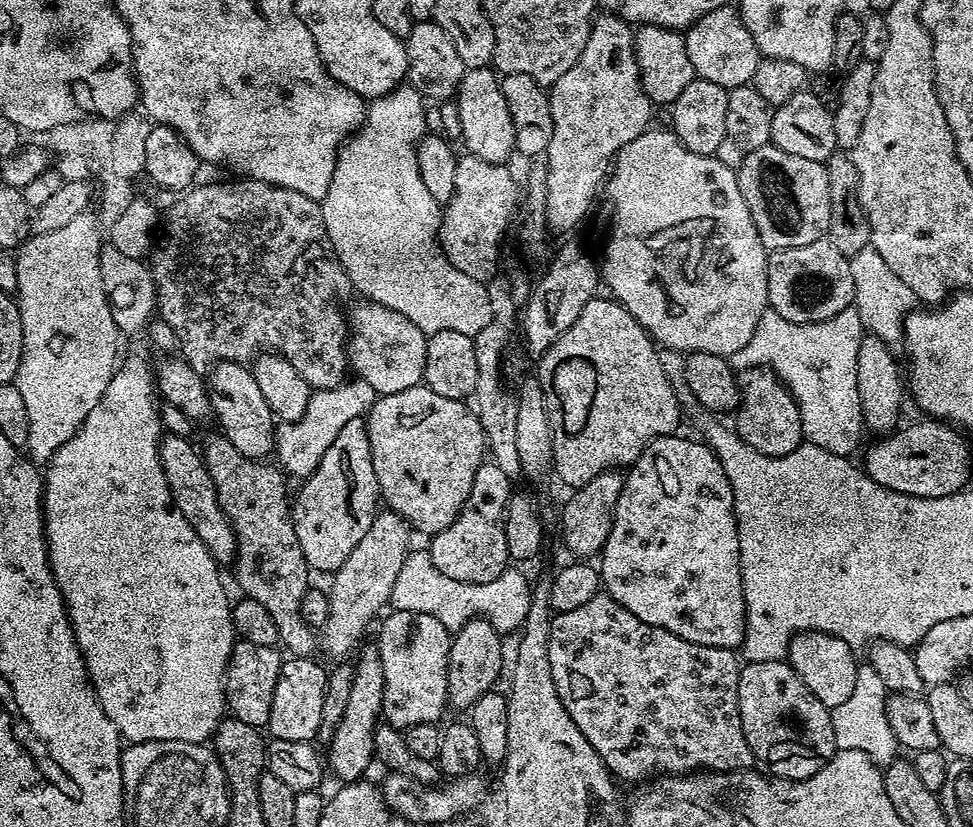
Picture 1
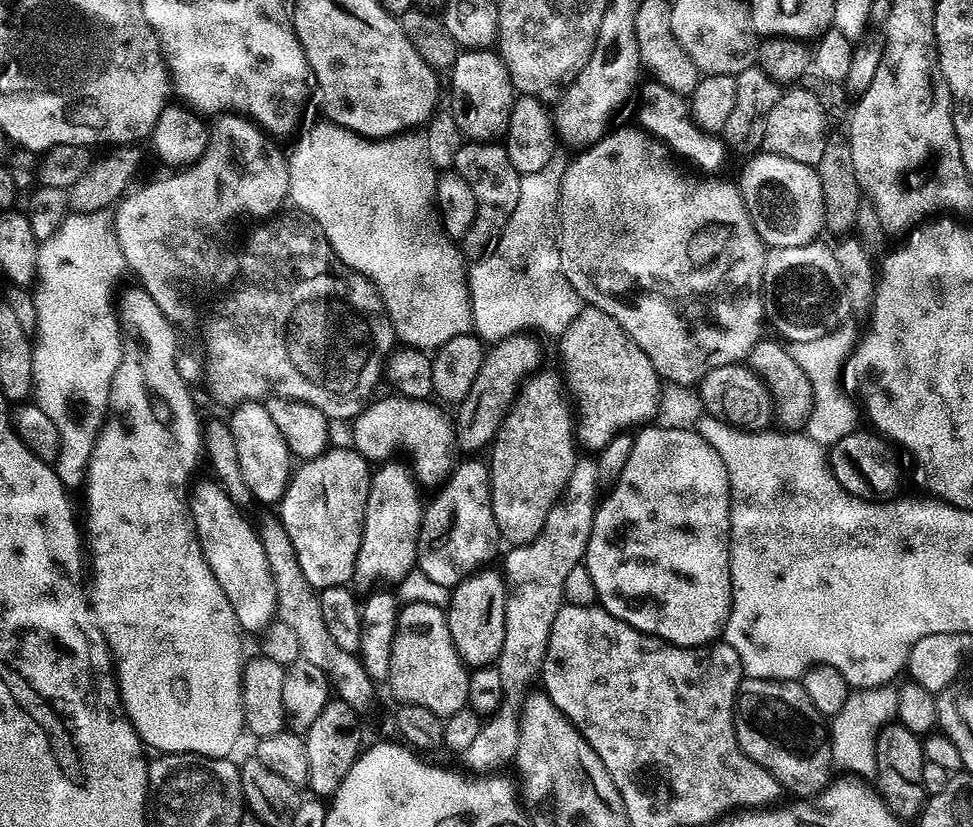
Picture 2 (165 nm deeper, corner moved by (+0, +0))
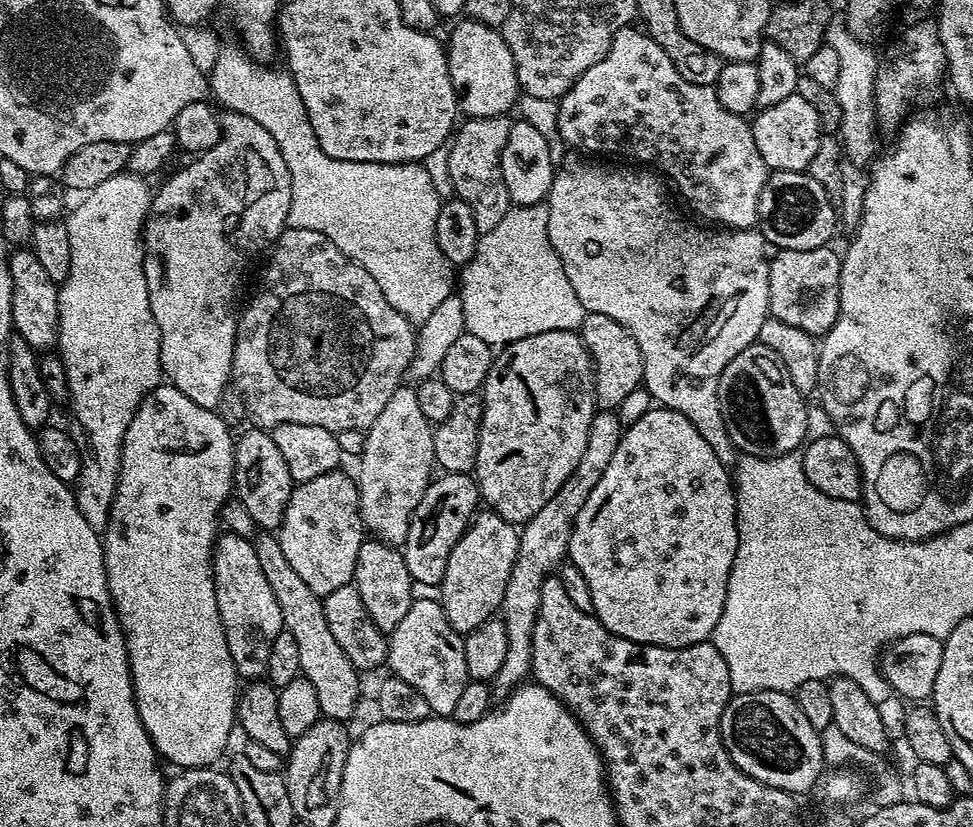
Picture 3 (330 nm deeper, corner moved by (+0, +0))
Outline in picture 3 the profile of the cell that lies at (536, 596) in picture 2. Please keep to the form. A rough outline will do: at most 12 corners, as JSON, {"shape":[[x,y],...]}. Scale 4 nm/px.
{"shape":[[592,417],[568,481],[519,529],[502,619],[504,698],[529,679],[547,576],[568,555],[578,514],[622,435]]}

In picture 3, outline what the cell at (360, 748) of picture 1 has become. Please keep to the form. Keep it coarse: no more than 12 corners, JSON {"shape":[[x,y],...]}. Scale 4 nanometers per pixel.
{"shape":[[360,543],[353,581],[378,630],[390,634],[413,602],[404,553]]}

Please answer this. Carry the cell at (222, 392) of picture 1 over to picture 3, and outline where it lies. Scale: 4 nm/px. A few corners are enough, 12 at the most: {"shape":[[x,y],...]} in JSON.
{"shape":[[263,427],[237,435],[234,496],[276,530],[294,487]]}

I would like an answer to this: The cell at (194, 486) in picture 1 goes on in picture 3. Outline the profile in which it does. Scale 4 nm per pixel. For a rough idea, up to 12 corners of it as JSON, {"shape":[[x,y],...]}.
{"shape":[[224,530],[212,581],[232,661],[268,671],[283,629],[256,545]]}

